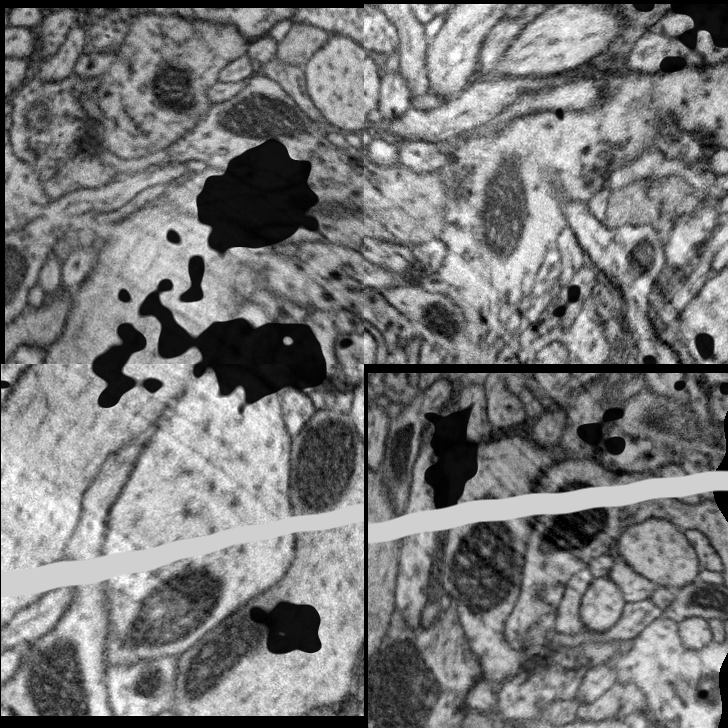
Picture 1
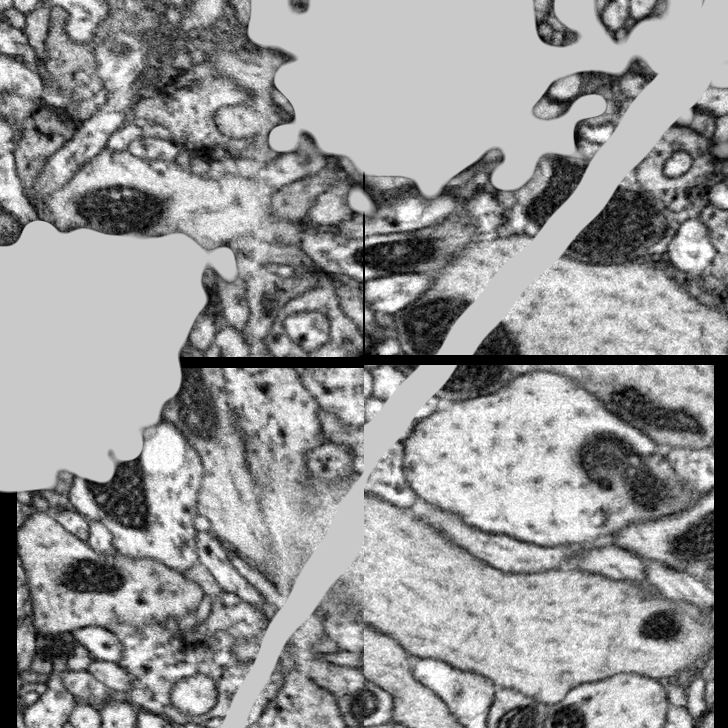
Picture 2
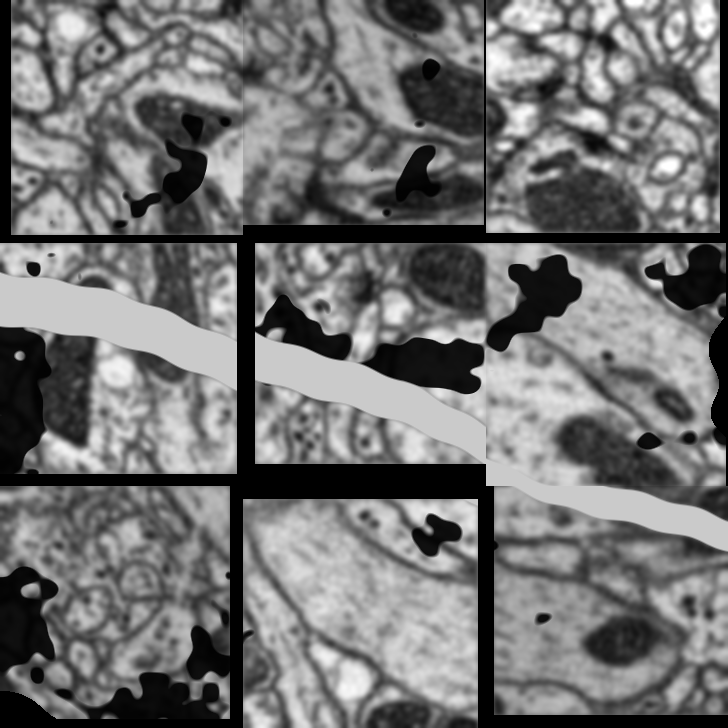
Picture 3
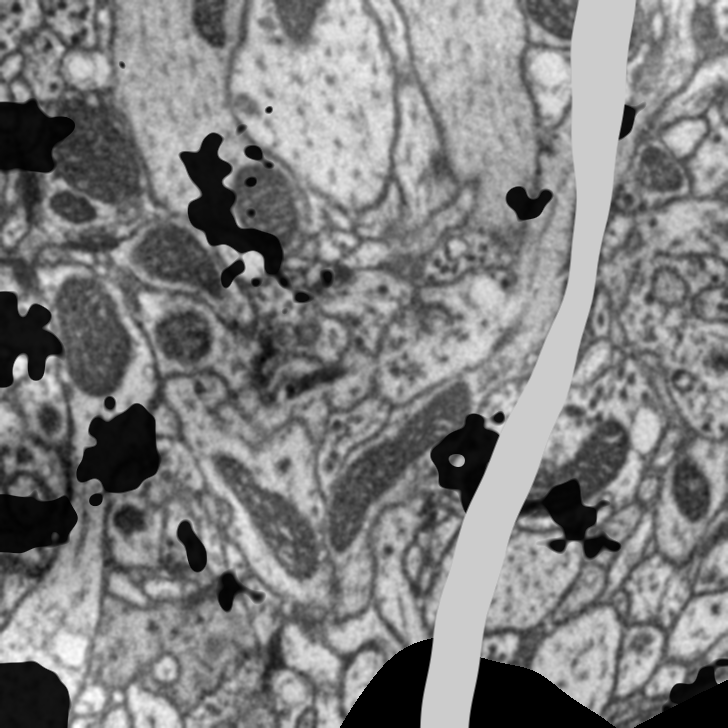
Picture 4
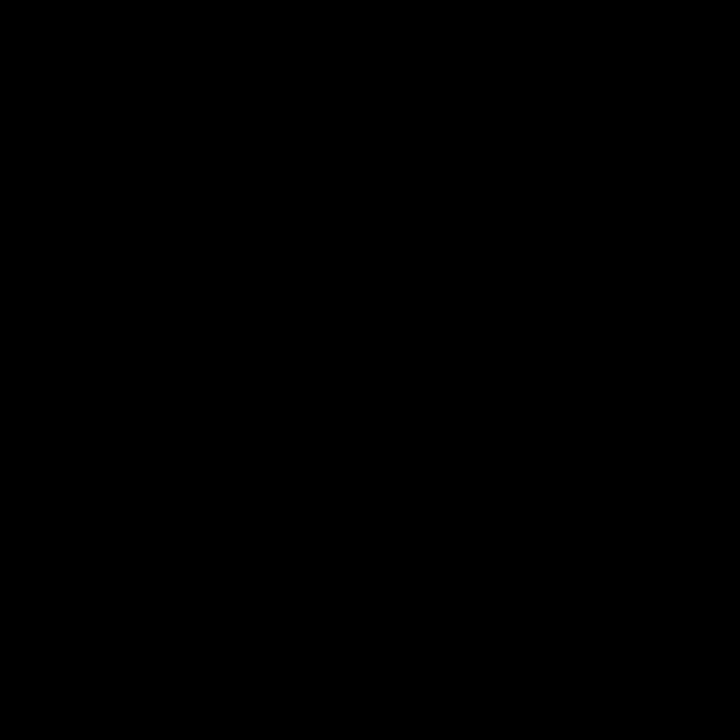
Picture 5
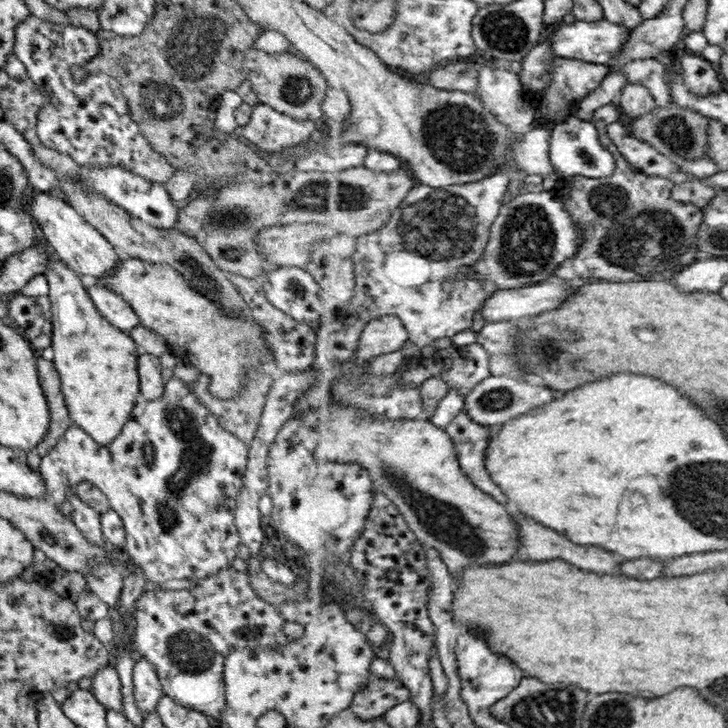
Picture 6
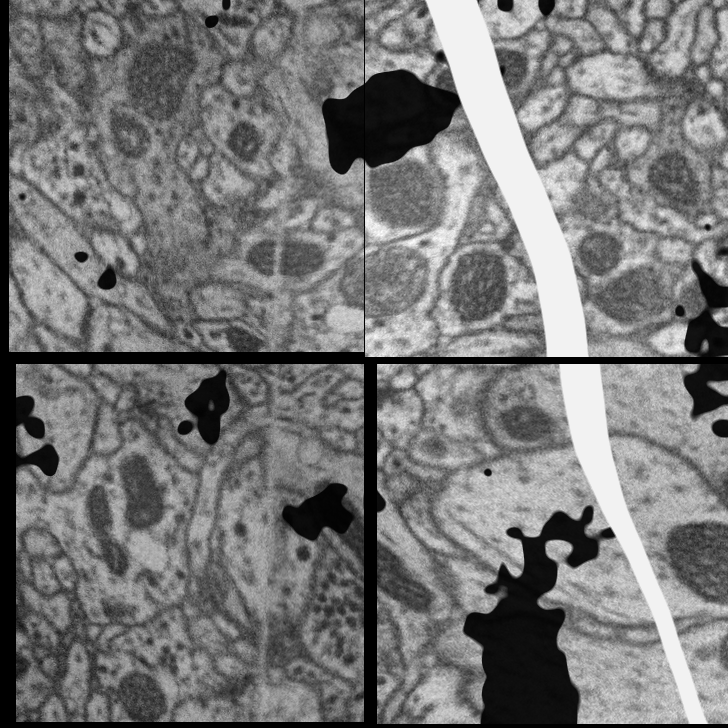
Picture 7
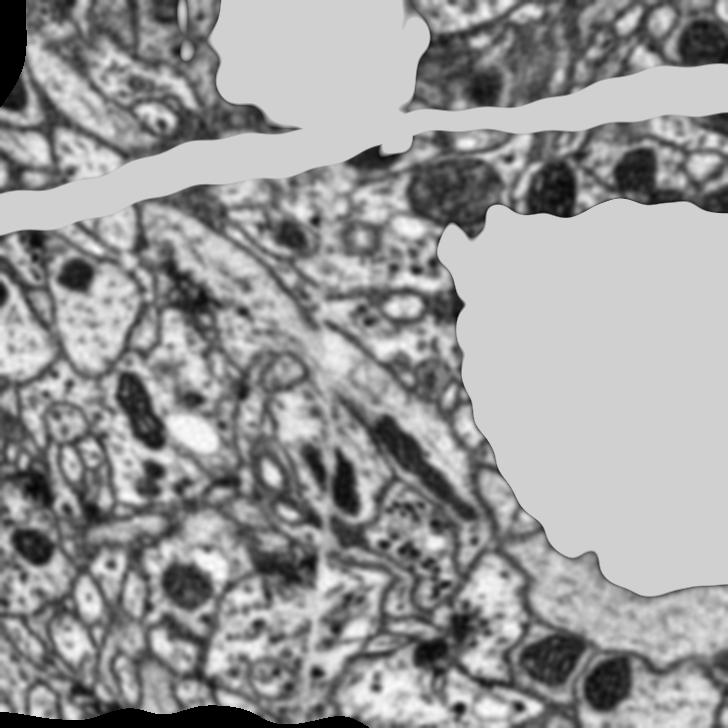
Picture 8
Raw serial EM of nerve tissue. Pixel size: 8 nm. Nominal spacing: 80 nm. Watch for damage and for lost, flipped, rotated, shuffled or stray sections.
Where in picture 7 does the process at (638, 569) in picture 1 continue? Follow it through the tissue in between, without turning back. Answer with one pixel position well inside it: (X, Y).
(518, 4)

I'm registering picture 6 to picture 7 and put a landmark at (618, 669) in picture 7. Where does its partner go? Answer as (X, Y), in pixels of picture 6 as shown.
(642, 609)

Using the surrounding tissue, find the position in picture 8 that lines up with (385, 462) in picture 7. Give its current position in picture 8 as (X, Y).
(457, 396)

